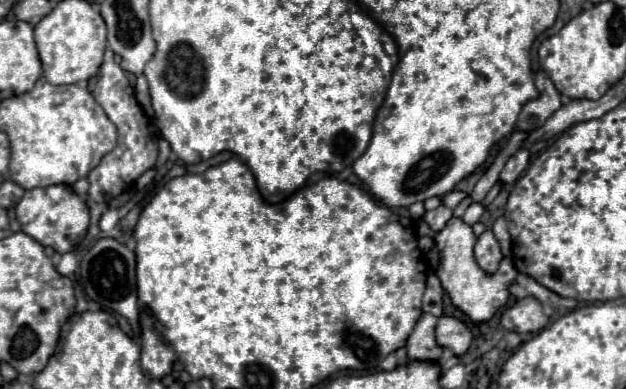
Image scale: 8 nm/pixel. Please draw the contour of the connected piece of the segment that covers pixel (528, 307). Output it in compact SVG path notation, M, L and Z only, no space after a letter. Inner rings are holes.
M521 299L511 309L503 311L501 325L515 333L537 333L547 325L549 317L537 299Z

